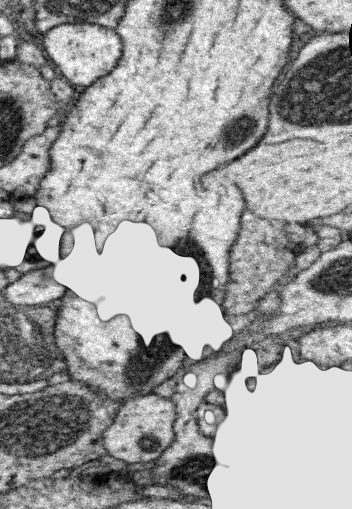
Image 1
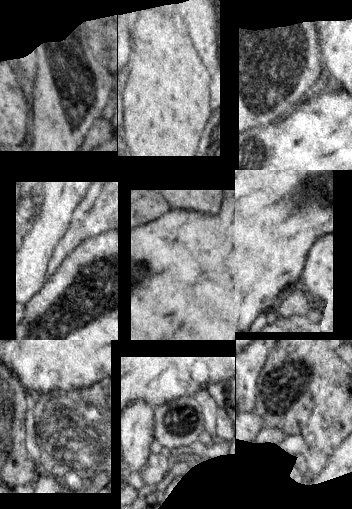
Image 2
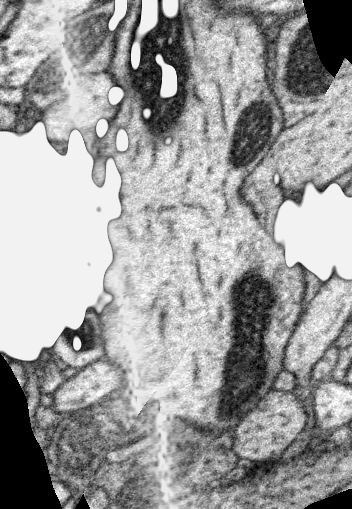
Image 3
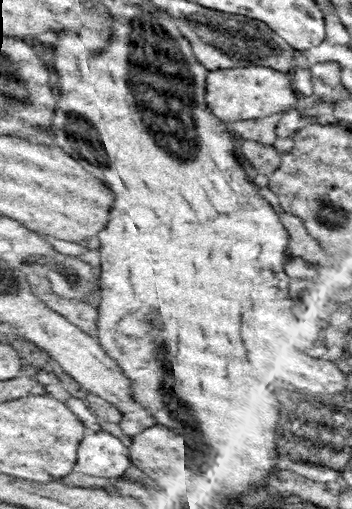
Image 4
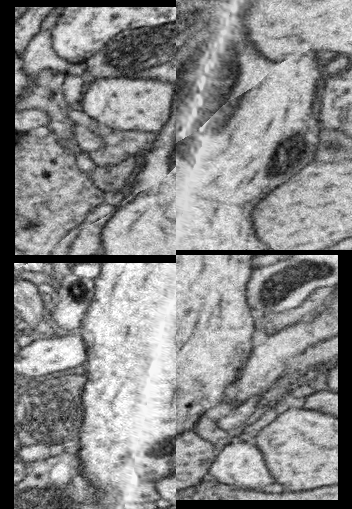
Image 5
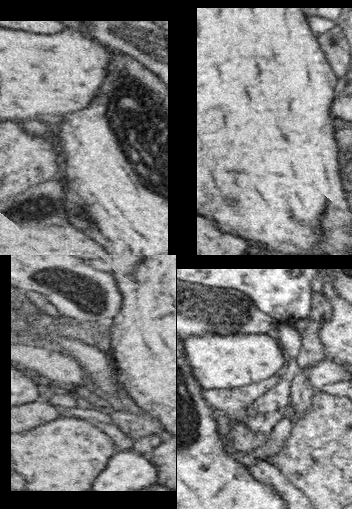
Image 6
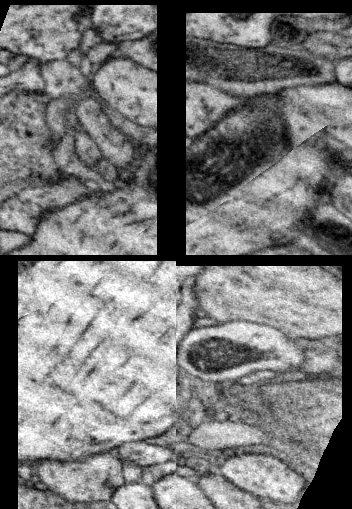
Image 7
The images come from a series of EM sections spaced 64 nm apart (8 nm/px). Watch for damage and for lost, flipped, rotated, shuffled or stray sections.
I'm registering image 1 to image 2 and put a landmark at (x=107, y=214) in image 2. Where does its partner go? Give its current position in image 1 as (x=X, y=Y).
(x=245, y=282)

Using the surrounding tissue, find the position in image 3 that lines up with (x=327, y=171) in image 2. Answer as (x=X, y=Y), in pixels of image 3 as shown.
(x=174, y=56)

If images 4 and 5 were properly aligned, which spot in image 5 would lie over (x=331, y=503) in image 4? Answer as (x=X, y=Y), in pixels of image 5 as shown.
(x=29, y=482)

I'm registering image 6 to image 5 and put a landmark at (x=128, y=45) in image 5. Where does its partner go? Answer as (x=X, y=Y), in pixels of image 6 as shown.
(x=233, y=303)

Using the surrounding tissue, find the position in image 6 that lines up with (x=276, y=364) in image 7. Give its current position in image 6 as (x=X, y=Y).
(x=28, y=280)

